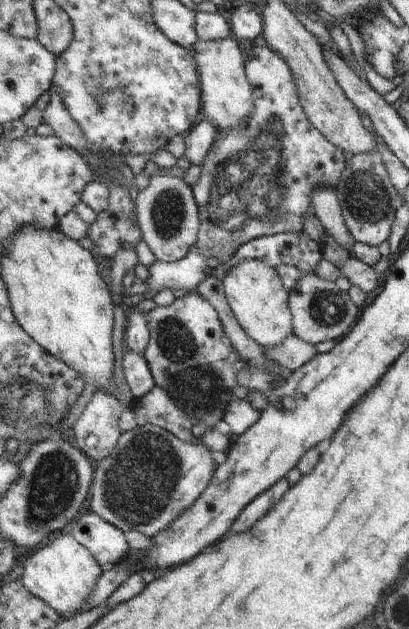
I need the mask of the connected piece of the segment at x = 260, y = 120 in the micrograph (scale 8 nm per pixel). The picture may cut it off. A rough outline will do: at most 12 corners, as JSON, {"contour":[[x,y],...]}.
{"contour":[[266,45],[255,110],[220,132],[193,187],[198,241],[148,268],[152,293],[196,292],[243,243],[301,231],[342,150],[304,115]]}

